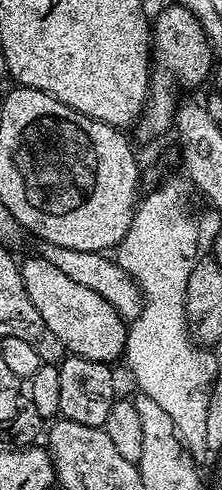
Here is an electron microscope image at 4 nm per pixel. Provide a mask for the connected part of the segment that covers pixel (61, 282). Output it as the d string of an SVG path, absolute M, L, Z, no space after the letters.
M39 254L29 257L27 261L23 260L21 267L25 290L33 306L70 355L89 358L102 364L115 362L115 359L123 356L128 321L119 316L117 310L113 310L113 306L105 302L101 294L97 294L97 290L89 290L89 286L81 286L81 282L73 282L73 278L61 274L53 262L43 259Z

